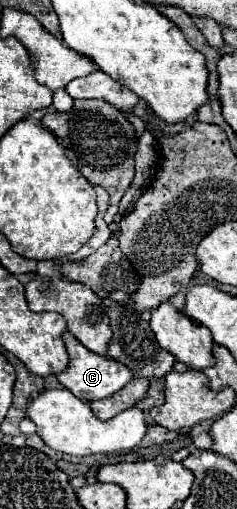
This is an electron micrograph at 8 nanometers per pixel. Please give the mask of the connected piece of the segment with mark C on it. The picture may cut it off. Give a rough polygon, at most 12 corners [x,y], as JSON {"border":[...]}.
{"border":[[63,332],[69,364],[57,374],[79,400],[109,398],[133,378],[121,362]]}

